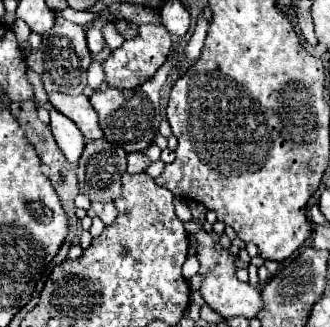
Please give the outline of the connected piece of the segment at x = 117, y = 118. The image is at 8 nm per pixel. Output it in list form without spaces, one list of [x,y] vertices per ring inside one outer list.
[[[108,87],[104,91],[96,89],[90,95],[90,103],[98,113],[98,121],[100,121],[100,127],[104,131],[104,139],[110,143],[122,145],[122,149],[126,153],[144,151],[154,141],[154,135],[156,135],[158,125],[162,121],[160,101],[152,101],[148,95],[144,97],[142,87],[136,87],[136,89]]]

